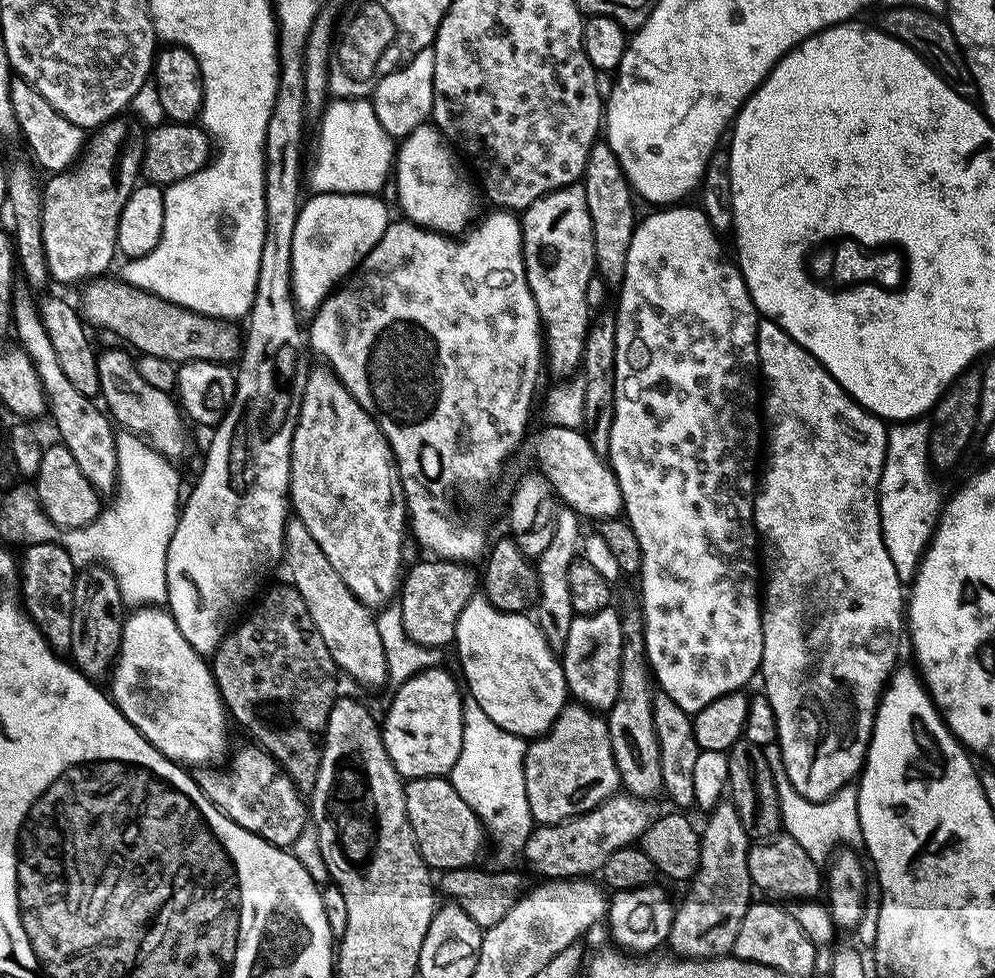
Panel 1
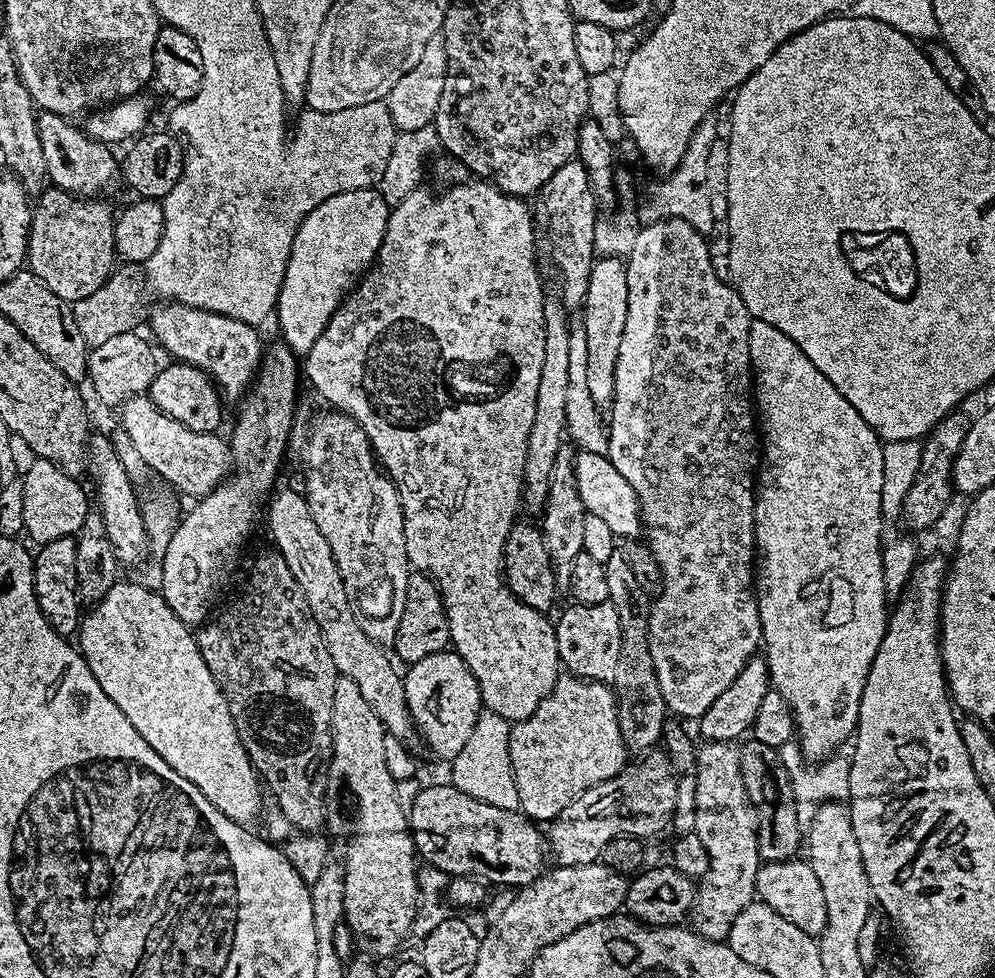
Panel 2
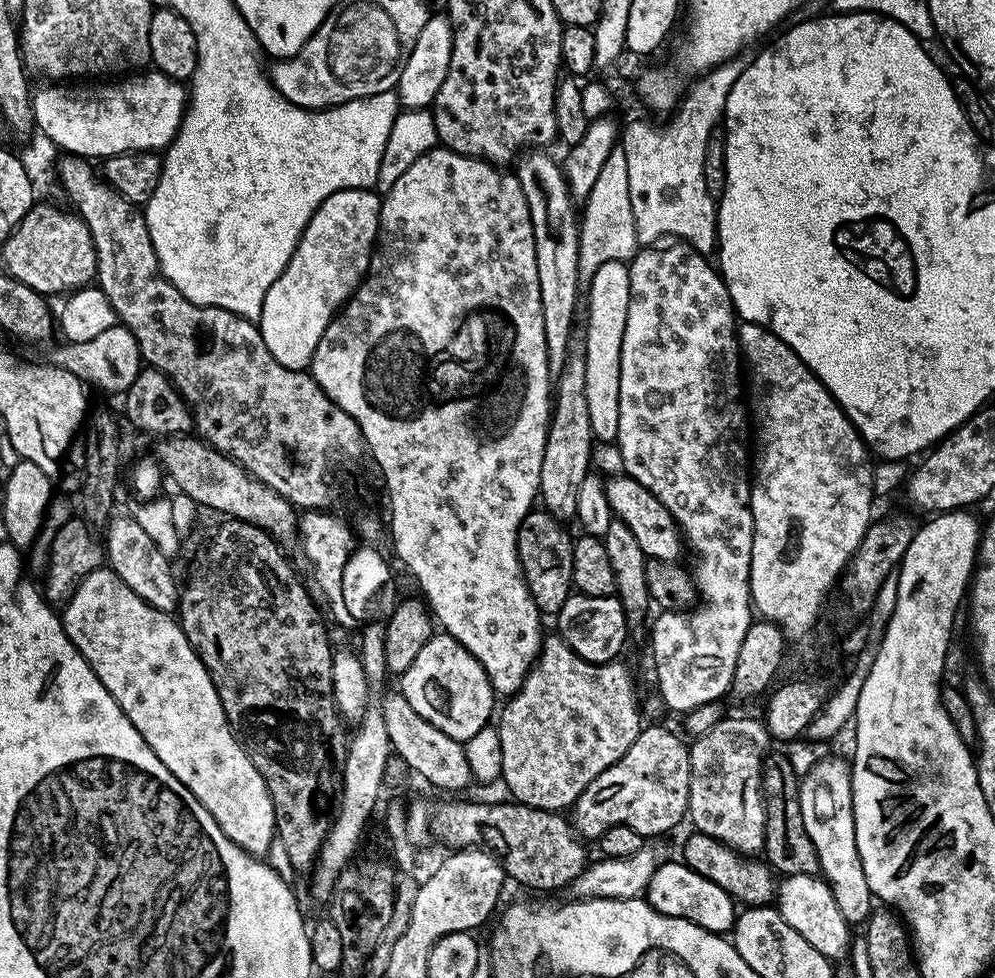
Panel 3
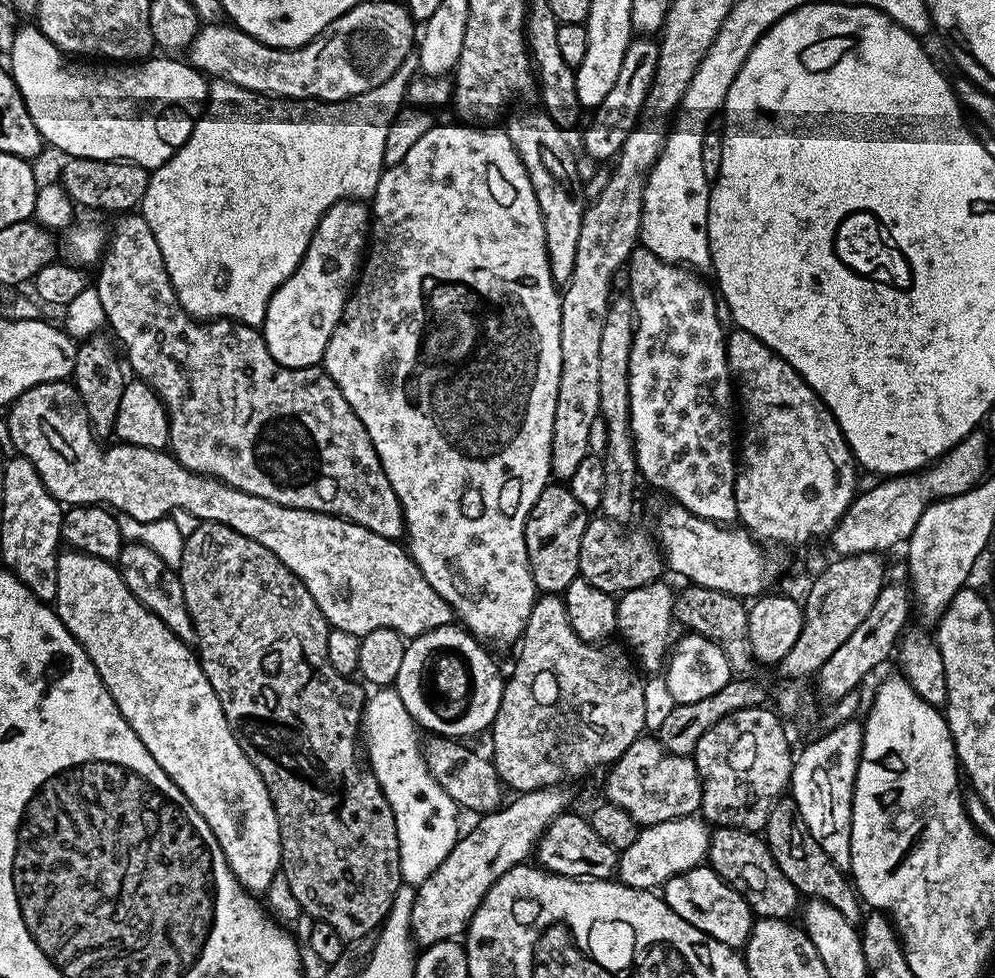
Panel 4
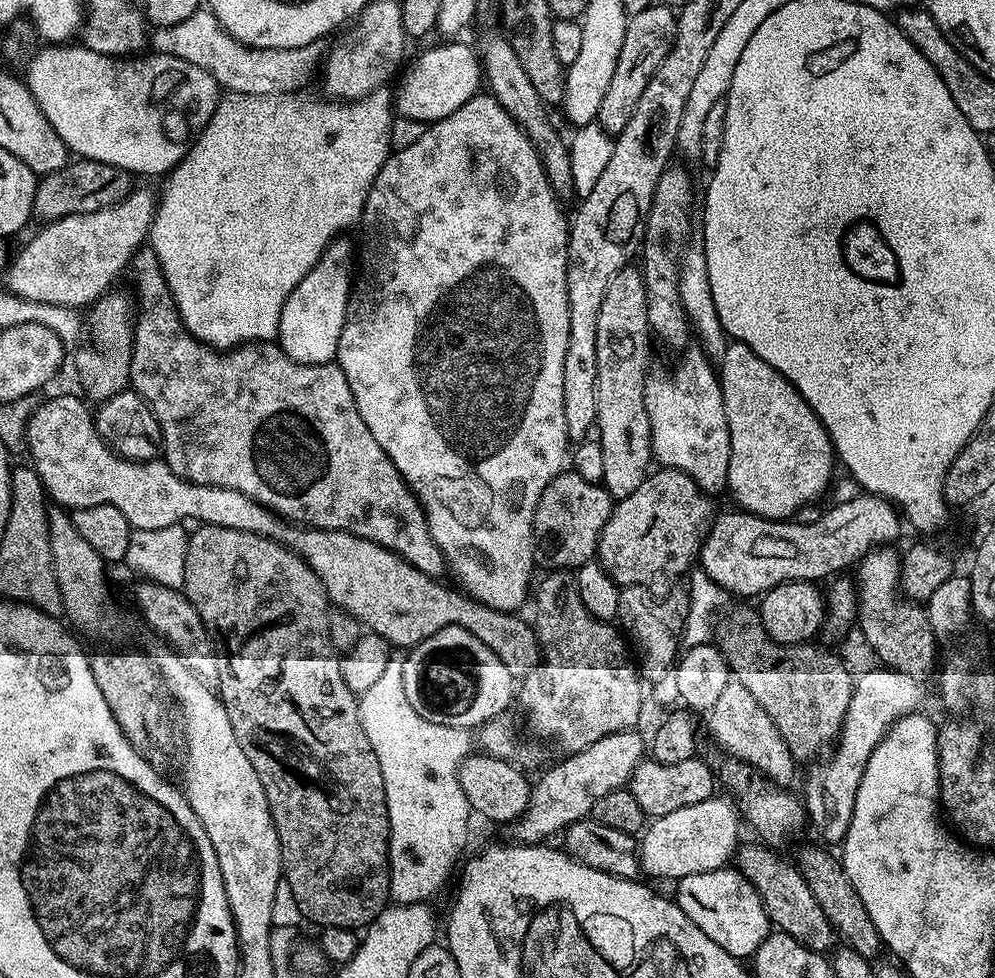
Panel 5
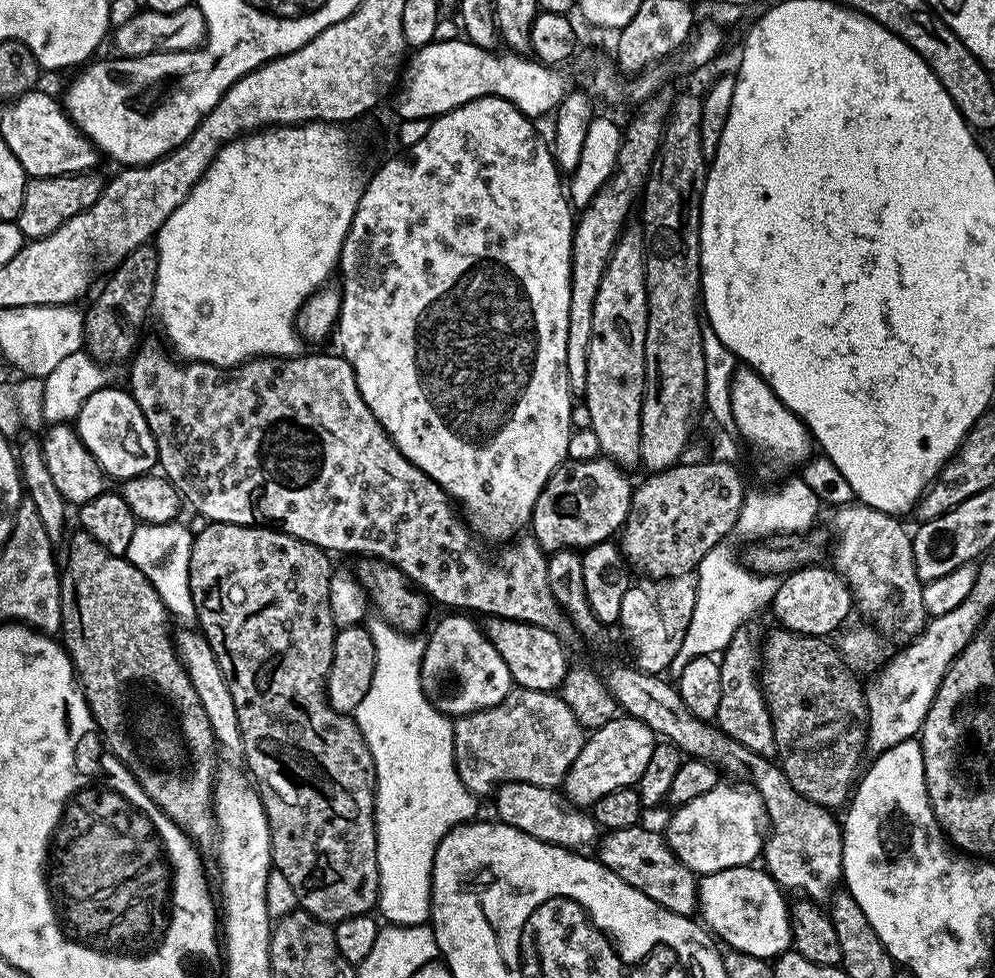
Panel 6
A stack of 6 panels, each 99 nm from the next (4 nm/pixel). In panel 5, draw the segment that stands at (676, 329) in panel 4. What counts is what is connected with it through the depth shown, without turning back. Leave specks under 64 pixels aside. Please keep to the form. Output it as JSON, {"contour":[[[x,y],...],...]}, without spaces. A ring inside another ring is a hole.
{"contour":[[[692,346],[687,349],[679,357],[681,359],[676,364],[676,369],[669,374],[668,380],[664,376],[649,375],[644,382],[644,401],[646,402],[646,414],[650,420],[650,430],[652,431],[652,454],[657,465],[665,468],[677,468],[682,470],[690,478],[694,478],[694,482],[700,487],[703,492],[709,494],[717,494],[716,492],[724,492],[728,486],[728,467],[730,466],[730,430],[726,422],[726,410],[722,402],[722,390],[720,389],[720,377],[717,369],[714,367],[713,361],[709,360],[704,355],[703,348],[699,346]]]}

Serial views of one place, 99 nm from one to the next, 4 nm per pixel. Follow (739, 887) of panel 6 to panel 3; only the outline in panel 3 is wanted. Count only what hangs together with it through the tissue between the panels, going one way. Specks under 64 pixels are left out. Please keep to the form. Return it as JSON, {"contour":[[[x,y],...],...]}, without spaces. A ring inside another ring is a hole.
{"contour":[[[679,859],[662,862],[654,870],[654,878],[650,878],[646,899],[649,906],[658,914],[666,914],[674,918],[686,918],[698,926],[711,932],[731,933],[738,915],[737,905],[722,886],[710,882],[710,878],[702,878],[702,874],[694,874]]]}

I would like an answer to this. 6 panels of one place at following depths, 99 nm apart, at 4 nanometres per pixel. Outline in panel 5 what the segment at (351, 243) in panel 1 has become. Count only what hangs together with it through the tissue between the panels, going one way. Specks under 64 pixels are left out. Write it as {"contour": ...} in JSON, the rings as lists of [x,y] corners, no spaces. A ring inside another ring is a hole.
{"contour":[[[345,238],[331,240],[314,266],[294,286],[280,311],[278,343],[299,364],[331,364],[336,360],[348,298],[354,283],[354,244]]]}

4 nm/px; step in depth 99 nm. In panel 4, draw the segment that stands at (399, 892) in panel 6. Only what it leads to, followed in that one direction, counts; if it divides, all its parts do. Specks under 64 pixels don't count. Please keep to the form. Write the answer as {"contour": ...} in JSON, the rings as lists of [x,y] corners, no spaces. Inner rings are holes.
{"contour":[[[384,686],[384,687],[381,687],[379,690],[376,690],[373,692],[376,692],[376,693],[374,693],[373,696],[371,693],[371,695],[369,695],[367,697],[365,709],[362,713],[362,726],[363,726],[365,735],[366,735],[366,740],[367,740],[367,736],[368,736],[368,758],[372,762],[372,772],[374,775],[376,775],[376,776],[373,776],[374,783],[376,783],[377,786],[379,786],[379,788],[381,788],[382,791],[384,791],[384,793],[386,794],[386,802],[390,802],[390,810],[394,810],[394,822],[398,826],[398,854],[400,855],[400,878],[401,878],[401,881],[403,881],[403,883],[408,886],[418,886],[422,882],[426,882],[426,878],[430,878],[430,874],[434,874],[434,870],[438,870],[438,866],[442,866],[442,862],[446,862],[446,854],[450,854],[450,850],[454,850],[454,846],[456,845],[456,841],[459,840],[462,835],[462,827],[460,828],[460,816],[459,816],[459,814],[461,815],[461,813],[458,811],[458,806],[454,802],[454,798],[450,798],[450,794],[446,794],[446,790],[442,790],[442,786],[438,786],[438,782],[434,778],[434,774],[430,774],[430,770],[428,769],[428,767],[426,766],[426,762],[424,761],[424,749],[422,747],[422,739],[420,740],[419,734],[421,735],[421,733],[418,731],[418,725],[417,725],[416,721],[413,720],[412,715],[410,713],[408,713],[408,711],[406,710],[406,706],[402,706],[402,698],[396,693],[395,687]]]}

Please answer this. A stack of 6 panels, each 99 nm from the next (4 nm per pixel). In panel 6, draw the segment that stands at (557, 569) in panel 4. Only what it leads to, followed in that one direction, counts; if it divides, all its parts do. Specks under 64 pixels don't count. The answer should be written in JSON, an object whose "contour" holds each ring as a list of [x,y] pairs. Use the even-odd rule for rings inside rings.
{"contour":[[[607,458],[588,461],[565,460],[563,464],[557,466],[554,474],[550,474],[542,494],[538,494],[538,502],[534,502],[530,521],[531,536],[548,554],[561,552],[564,548],[583,550],[612,540],[623,529],[632,505],[634,484],[633,481],[628,481],[628,476],[629,473],[625,469]]]}

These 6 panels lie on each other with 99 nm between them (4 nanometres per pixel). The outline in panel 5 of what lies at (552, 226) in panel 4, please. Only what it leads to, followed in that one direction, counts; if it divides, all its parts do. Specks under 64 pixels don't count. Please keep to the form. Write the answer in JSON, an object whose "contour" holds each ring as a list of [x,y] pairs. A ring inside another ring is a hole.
{"contour":[[[499,31],[496,32],[484,33],[480,38],[480,48],[478,47],[484,78],[487,87],[488,84],[490,86],[488,88],[489,93],[514,118],[516,124],[523,129],[535,146],[553,191],[560,196],[563,196],[563,194],[569,195],[572,192],[573,171],[570,170],[567,143],[562,142],[546,116],[547,107],[544,101],[538,98],[537,90],[531,85],[530,78],[527,77],[526,70],[522,68],[521,62],[518,61],[518,56],[514,53],[507,37]]]}

